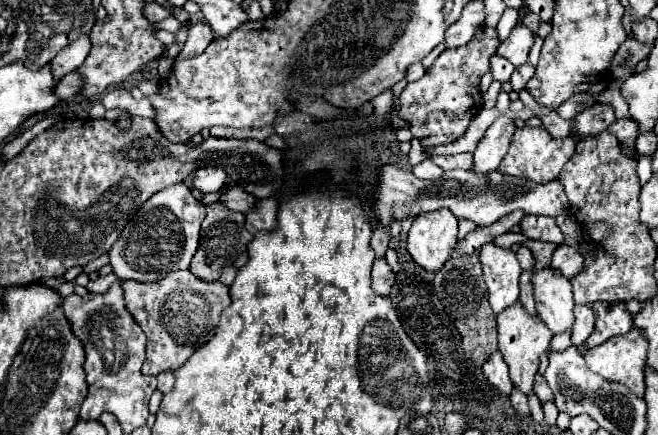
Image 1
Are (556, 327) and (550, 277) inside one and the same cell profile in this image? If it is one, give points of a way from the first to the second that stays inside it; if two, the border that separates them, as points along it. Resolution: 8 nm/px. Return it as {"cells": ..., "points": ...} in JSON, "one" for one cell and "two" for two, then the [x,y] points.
{"cells":"one","points":[[558,323],[552,301]]}

